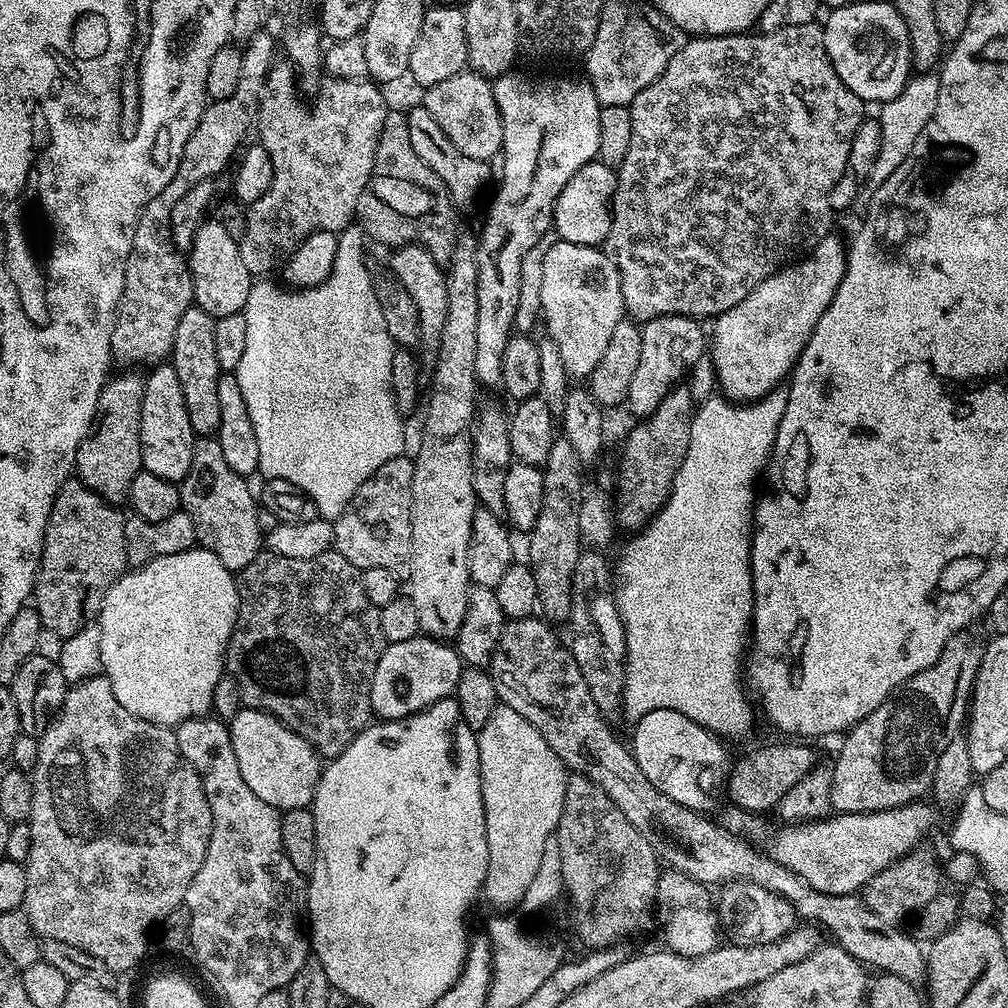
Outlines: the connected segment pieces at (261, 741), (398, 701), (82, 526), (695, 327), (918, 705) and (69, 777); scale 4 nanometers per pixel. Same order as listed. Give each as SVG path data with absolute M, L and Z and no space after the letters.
M241 707L240 712L234 714L234 718L228 724L228 733L234 746L234 758L238 758L238 770L242 770L242 778L246 781L246 786L250 786L250 790L254 790L254 794L258 794L262 802L277 810L306 808L311 805L320 781L322 760L301 736L294 734L294 730L287 728L269 712L245 707Z
M421 634L406 642L388 644L378 662L378 670L374 670L374 682L370 682L370 706L373 713L381 721L401 720L407 716L413 716L415 712L423 712L434 702L449 699L456 691L461 667L462 661L455 647L440 638Z
M70 478L58 490L58 494L54 498L54 506L50 510L50 518L46 522L46 530L44 531L44 545L42 546L42 554L40 555L40 568L36 571L36 582L34 585L34 607L40 621L44 623L46 628L54 630L54 634L69 637L75 634L81 627L89 623L99 613L100 608L104 604L106 594L110 590L110 586L114 586L114 582L118 582L125 572L129 571L130 565L126 558L126 538L124 537L124 521L125 513L120 513L121 509L115 504L109 504L108 501L102 499L94 490L90 490L90 486L86 486L78 478Z
M659 316L647 321L641 327L642 359L638 362L638 370L634 370L634 378L630 378L630 390L626 408L633 412L633 417L643 418L658 410L658 402L666 398L666 394L706 354L706 332L700 329L701 321L690 316Z
M972 630L959 632L942 650L938 662L907 680L901 688L878 706L862 722L848 729L843 737L844 745L836 756L836 765L830 768L832 785L830 786L831 811L842 812L885 812L891 808L900 808L904 804L919 801L920 796L932 787L934 770L938 770L938 758L942 750L950 746L955 736L961 735L962 725L970 712L972 685L984 657L985 641L979 640Z
M99 674L87 677L73 683L65 691L64 700L54 715L44 725L43 732L38 736L38 762L32 767L30 779L32 781L32 809L28 815L30 824L30 854L24 864L26 870L26 898L22 909L27 916L30 926L36 935L49 940L58 938L58 942L66 942L69 946L78 946L86 954L98 958L109 973L128 972L144 956L148 948L148 931L159 925L175 908L184 904L190 882L194 874L202 866L206 858L206 850L210 846L212 833L212 815L210 802L206 802L206 794L202 790L200 776L182 758L178 750L175 731L171 727L155 724L149 720L138 718L114 698L114 690L110 686L107 676Z

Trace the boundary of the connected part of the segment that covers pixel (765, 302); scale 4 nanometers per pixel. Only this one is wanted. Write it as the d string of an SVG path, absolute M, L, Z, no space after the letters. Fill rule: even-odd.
M830 234L822 238L822 242L818 242L810 254L779 268L770 278L758 282L758 286L754 286L754 290L750 290L750 294L738 302L738 306L730 306L730 310L715 317L713 324L716 325L712 332L710 328L710 355L716 367L716 379L721 393L738 402L751 402L771 392L791 373L806 342L810 342L810 334L818 326L818 318L822 318L826 306L830 306L838 290L845 259L845 245L840 245L836 234Z

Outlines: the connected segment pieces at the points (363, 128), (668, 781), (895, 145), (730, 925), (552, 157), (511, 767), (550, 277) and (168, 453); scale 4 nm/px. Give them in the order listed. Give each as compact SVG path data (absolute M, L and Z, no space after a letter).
M277 59L268 71L254 125L255 131L260 131L258 142L266 150L266 154L270 154L270 162L274 162L274 178L270 182L270 190L266 190L266 194L262 194L258 202L247 205L246 234L238 242L242 266L246 266L246 270L254 278L264 278L267 272L272 272L275 268L277 271L310 234L339 234L353 223L360 196L368 189L368 180L372 177L382 122L390 111L390 104L384 101L383 94L379 92L381 89L368 78L325 79L319 85L320 94L312 112L307 112L300 105L296 88L298 89L298 84L294 79L292 65L287 59Z
M654 710L635 721L634 728L636 733L630 739L630 747L642 774L646 774L662 794L674 798L674 802L695 812L712 814L720 796L722 800L721 788L726 780L728 752L724 749L725 741L674 710Z
M924 70L913 75L903 90L893 100L885 100L878 108L878 119L882 130L882 144L878 146L878 158L874 158L874 168L870 170L868 179L860 185L860 192L856 196L856 204L866 210L872 201L872 195L906 162L910 150L914 150L914 142L918 142L918 134L926 130L926 122L934 114L934 106L938 106L938 86L940 85L939 75L932 70Z
M729 882L719 892L714 911L723 935L731 943L743 948L773 944L797 927L798 917L792 903L770 890L762 890L762 886Z
M509 70L503 76L495 77L492 89L494 90L494 102L498 102L500 117L504 123L504 146L502 149L502 161L504 169L500 172L500 189L496 192L496 197L492 200L492 205L488 208L488 217L484 220L484 229L478 232L478 247L476 250L476 261L478 262L478 351L474 354L474 370L477 381L481 385L500 384L502 374L502 354L506 350L506 342L514 334L516 328L516 311L518 310L518 290L520 289L520 263L524 253L535 248L537 244L545 239L547 232L551 233L554 228L554 217L556 215L556 200L562 194L566 182L582 170L582 166L593 163L597 159L598 150L598 118L600 117L601 104L594 94L592 84L586 78L575 80L572 76L527 76L524 72Z
M497 703L494 714L490 714L490 718L486 721L486 726L482 726L482 730L476 737L476 745L478 746L478 762L480 763L480 785L482 786L482 802L484 803L484 813L486 814L486 846L488 847L488 865L486 866L486 878L482 889L483 895L488 895L488 900L492 904L497 904L497 909L508 910L511 904L516 904L525 899L530 890L530 884L534 879L534 874L541 865L542 850L545 849L545 839L550 834L556 833L558 822L562 818L562 802L566 802L566 782L569 778L569 771L565 768L563 762L558 758L558 754L554 754L554 750L550 750L550 746L546 742L546 738L542 738L542 734L538 734L538 730L534 730L534 726L530 726L530 722L526 718L522 718L521 714L512 710L510 706Z
M562 239L555 243L548 244L546 262L542 262L542 320L548 323L547 335L558 342L569 377L588 378L594 366L602 362L602 353L606 351L614 326L625 319L622 282L616 263L607 251Z
M160 362L152 373L147 373L142 394L140 415L140 449L143 471L158 474L158 478L175 480L186 478L190 470L190 458L194 433L190 426L190 414L186 414L186 398L182 398L182 386L171 362Z

